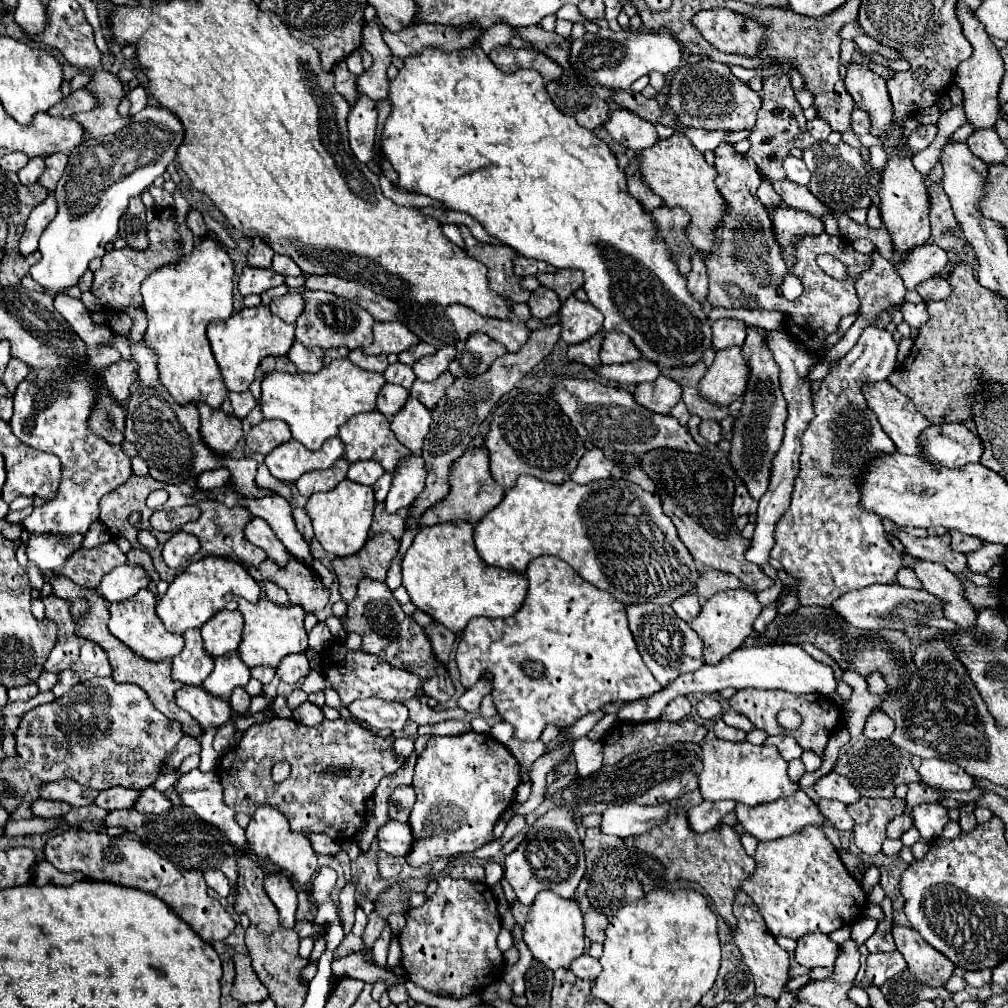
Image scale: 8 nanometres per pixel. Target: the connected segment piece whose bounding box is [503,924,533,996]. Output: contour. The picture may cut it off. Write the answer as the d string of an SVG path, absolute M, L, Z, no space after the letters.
M515 924L513 930L511 930L511 934L513 934L513 942L515 942L515 948L519 950L521 958L519 958L519 962L515 966L507 968L507 972L503 974L503 980L513 988L513 992L517 996L523 996L523 992L525 992L523 976L525 976L527 968L531 966L531 958L533 956L531 956L531 950L523 944L523 928L521 928L521 924Z

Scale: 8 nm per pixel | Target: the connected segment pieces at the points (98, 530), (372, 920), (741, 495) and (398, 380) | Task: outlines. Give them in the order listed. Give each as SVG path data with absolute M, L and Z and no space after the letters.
M97 520L90 525L89 530L84 537L82 546L87 549L94 548L109 542L111 539L112 536L109 534L105 525Z
M373 910L371 914L369 914L369 922L367 922L367 928L365 928L365 934L363 934L363 940L365 940L365 946L367 946L367 952L365 952L365 956L367 956L367 960L371 962L371 956L369 956L369 948L373 946L373 942L381 936L381 932L383 932L383 928L387 926L387 922L385 922L385 918L377 912L377 910Z
M739 486L735 490L735 500L733 500L733 514L735 518L739 514L755 514L757 512L757 500L753 500L747 492L745 486Z
M401 362L389 364L387 370L383 372L383 376L385 376L387 382L399 384L399 386L403 386L403 388L407 388L407 390L411 388L411 384L413 384L413 380L415 380L413 368L411 368L411 366L405 366L405 364L401 364Z

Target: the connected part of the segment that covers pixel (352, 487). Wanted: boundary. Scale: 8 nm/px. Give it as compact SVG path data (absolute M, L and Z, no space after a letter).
M347 478L329 492L317 492L305 504L305 510L313 520L315 538L321 542L325 552L341 558L357 554L367 542L371 520L373 520L373 508L375 508L373 488L355 484Z

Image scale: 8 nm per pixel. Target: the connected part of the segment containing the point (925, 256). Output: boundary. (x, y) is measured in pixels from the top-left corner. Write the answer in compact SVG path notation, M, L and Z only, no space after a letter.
M925 244L909 252L907 260L899 268L905 288L915 288L919 282L941 274L947 264L947 252L937 244Z

